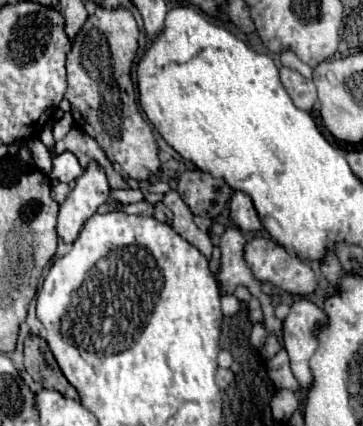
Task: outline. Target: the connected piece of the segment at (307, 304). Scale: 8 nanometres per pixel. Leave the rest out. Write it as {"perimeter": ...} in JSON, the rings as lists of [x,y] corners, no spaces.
{"perimeter":[[[300,297],[296,303],[292,303],[290,313],[284,319],[284,349],[290,355],[292,373],[300,381],[302,389],[308,389],[312,385],[308,361],[318,345],[312,331],[314,323],[320,323],[322,319],[324,319],[322,309],[316,303],[308,301],[306,297]]]}

